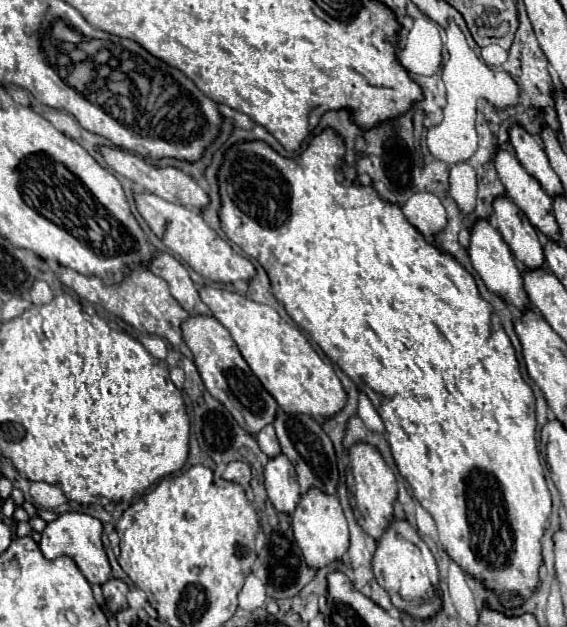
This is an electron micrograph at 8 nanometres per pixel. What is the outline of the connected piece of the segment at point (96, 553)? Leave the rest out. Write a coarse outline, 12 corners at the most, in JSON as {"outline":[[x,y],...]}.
{"outline":[[68,511],[46,525],[40,551],[78,565],[88,583],[110,577],[102,523]]}

